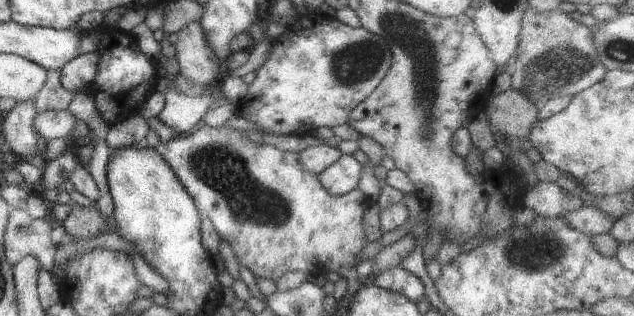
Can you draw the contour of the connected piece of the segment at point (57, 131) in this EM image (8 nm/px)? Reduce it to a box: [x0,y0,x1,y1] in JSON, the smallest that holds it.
[33,110,76,141]

